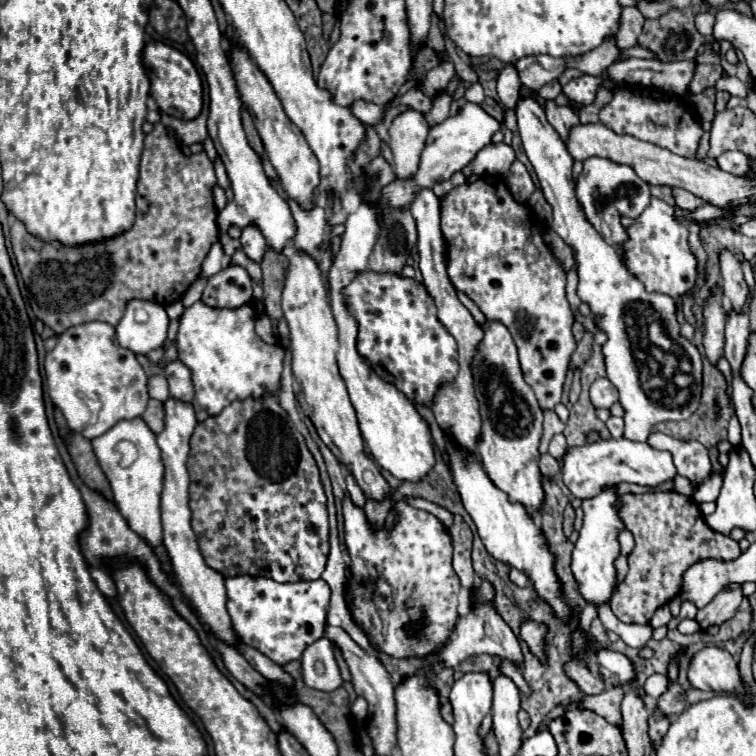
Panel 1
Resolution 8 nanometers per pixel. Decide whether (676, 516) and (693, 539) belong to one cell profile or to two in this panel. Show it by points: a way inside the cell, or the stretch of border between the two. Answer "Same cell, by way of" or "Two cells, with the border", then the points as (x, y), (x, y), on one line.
Same cell, by way of (682, 531), (682, 542), (693, 540)

